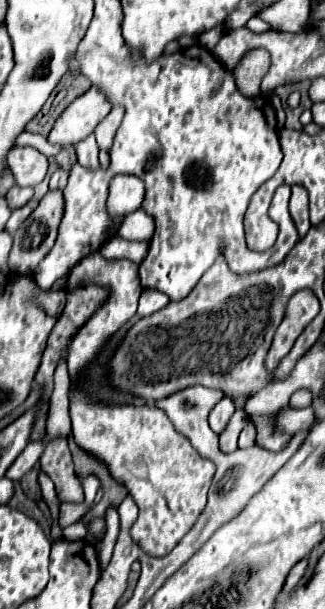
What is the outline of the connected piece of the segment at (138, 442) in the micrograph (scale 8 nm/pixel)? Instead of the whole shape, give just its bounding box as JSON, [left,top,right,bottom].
[71,387,215,556]

